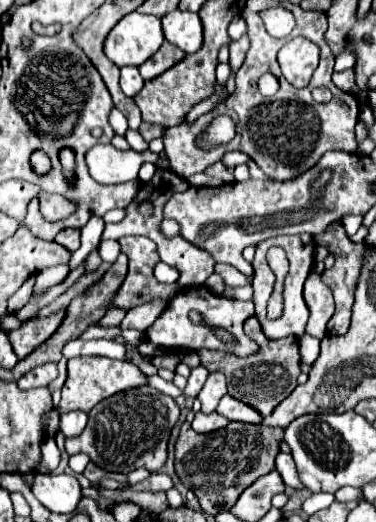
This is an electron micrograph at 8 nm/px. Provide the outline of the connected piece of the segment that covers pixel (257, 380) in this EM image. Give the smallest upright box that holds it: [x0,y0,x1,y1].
[199,317,301,415]

